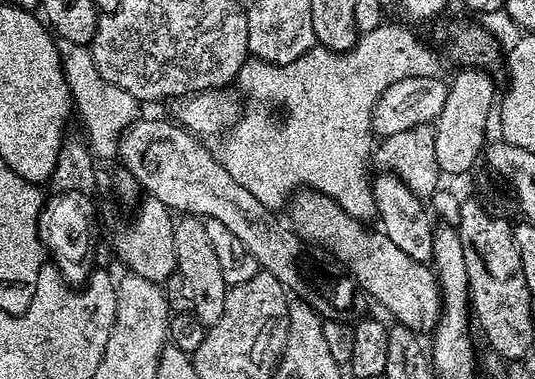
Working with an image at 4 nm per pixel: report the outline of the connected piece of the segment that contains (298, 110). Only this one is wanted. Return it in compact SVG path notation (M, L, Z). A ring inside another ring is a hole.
M384 22L376 30L371 32L363 32L359 35L358 40L346 52L333 52L321 46L315 46L308 49L300 58L296 58L294 62L287 64L269 64L263 60L256 60L253 58L247 59L244 65L238 71L238 79L236 87L247 96L250 101L246 104L246 113L239 115L234 123L230 125L228 131L221 137L222 152L220 151L220 159L224 169L228 170L235 178L236 182L240 182L241 186L258 198L264 206L278 210L282 204L287 203L288 197L295 190L310 189L325 193L336 201L340 207L348 214L352 214L352 218L363 222L377 221L378 211L376 210L376 198L374 197L374 190L372 187L371 177L366 177L366 163L369 165L372 160L372 129L370 126L370 119L374 113L376 102L380 98L380 94L384 94L384 90L388 86L392 86L392 82L400 82L400 78L428 78L429 76L438 76L438 56L413 32L410 28L405 28L402 24L390 24L391 22ZM278 107L282 107L282 120L277 120L274 117L274 111Z

